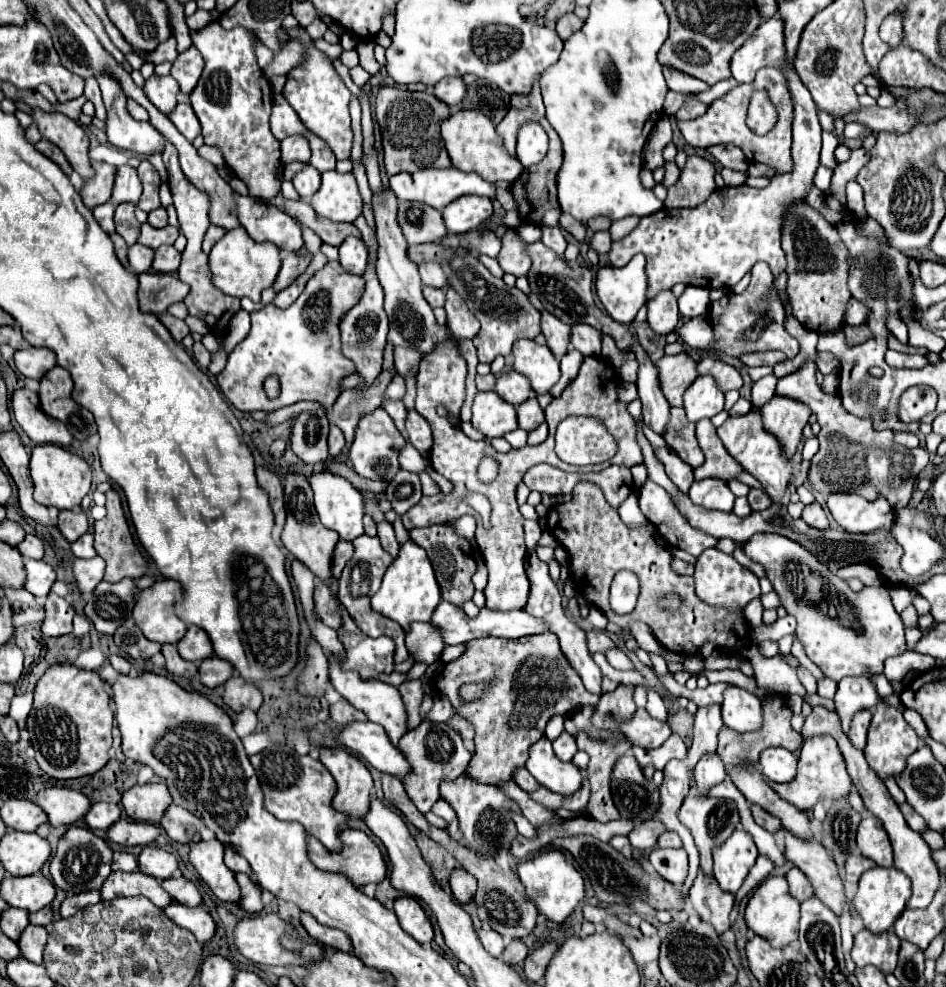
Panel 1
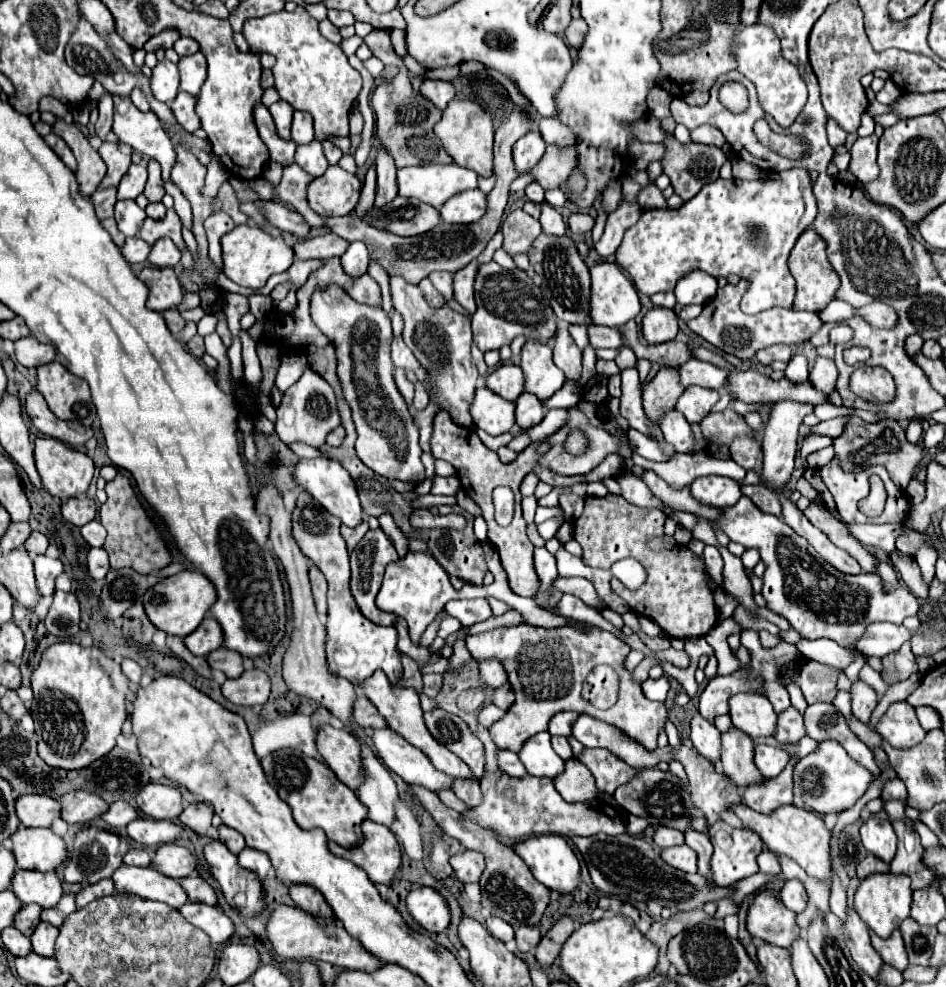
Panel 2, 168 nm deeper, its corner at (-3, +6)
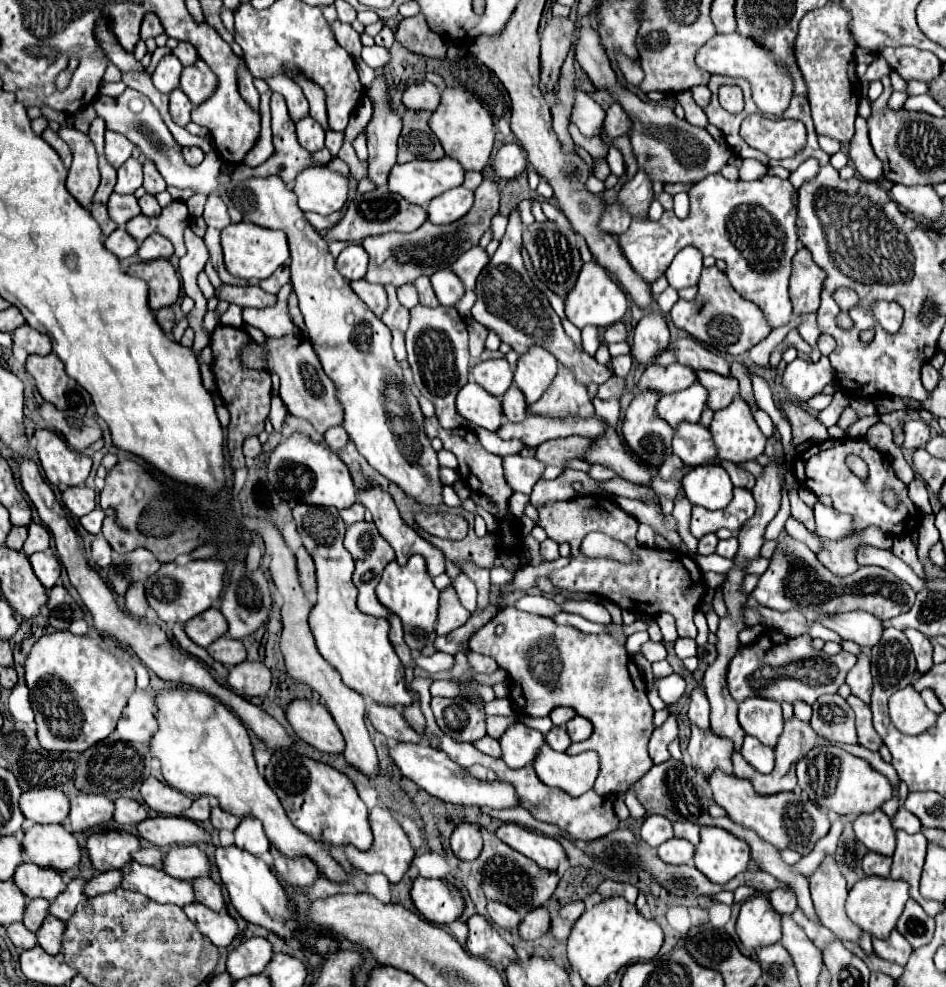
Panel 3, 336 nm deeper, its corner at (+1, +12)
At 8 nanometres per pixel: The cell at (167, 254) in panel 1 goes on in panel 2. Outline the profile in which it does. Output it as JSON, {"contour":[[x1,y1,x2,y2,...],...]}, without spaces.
{"contour":[[159,239,151,253,149,253,149,263,155,267,175,267,181,259,181,251,175,247,175,243,171,239]]}

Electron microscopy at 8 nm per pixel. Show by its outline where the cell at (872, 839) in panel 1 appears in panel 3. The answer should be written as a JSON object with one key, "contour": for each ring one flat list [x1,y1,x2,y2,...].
{"contour":[[877,809,869,815,859,815,853,821,853,831,857,839,873,853,893,855,895,851,895,829,891,827,891,819]]}

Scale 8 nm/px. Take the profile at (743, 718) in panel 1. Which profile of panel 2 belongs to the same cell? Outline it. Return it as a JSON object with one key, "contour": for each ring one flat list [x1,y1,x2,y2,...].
{"contour":[[737,693,729,699,729,717,749,737,769,737,775,731,775,711,765,695]]}

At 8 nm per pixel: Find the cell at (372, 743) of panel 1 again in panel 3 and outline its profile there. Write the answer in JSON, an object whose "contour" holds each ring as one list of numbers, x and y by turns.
{"contour":[[393,743,389,747,391,759,397,763,401,773,415,781,421,789,425,789,429,795,439,797,453,805,475,805,475,807,489,807,489,809,513,809,519,807,519,797,513,789,513,785,505,781,481,781,475,779,463,769,459,763,455,763,447,753,429,747,427,743]]}

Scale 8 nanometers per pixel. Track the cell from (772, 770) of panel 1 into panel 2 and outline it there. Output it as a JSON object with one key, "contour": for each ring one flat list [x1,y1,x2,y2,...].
{"contour":[[757,745,755,747,755,763,759,771,767,777,773,779,777,777,785,765,789,763,789,753,783,751,781,747,771,747,771,745]]}

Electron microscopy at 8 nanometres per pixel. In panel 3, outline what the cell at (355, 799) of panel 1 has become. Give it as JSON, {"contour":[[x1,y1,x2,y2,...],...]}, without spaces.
{"contour":[[295,699,287,705,285,717,295,735,315,749,327,753,341,753,345,749,343,735,325,705,307,699]]}

